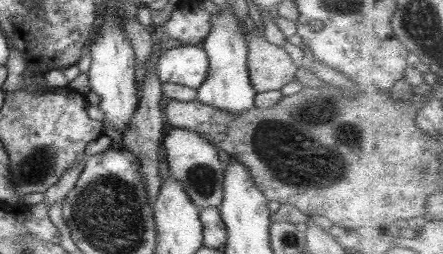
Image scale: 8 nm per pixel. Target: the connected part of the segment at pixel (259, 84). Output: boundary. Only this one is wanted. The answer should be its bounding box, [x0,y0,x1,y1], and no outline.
[246,36,296,92]

